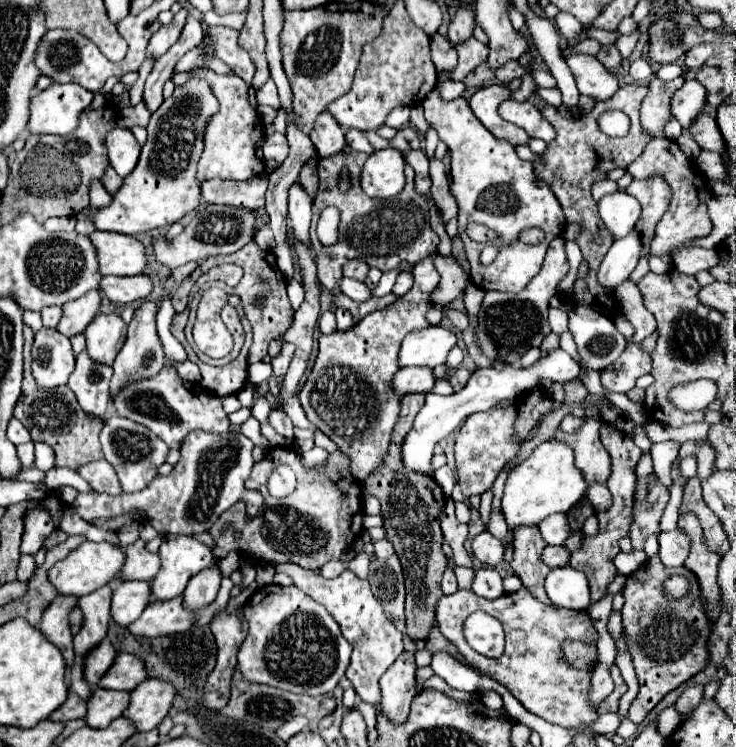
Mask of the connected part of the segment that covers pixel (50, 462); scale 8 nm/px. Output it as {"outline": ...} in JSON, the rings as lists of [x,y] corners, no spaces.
{"outline":[[[35,443],[35,467],[49,471],[55,465],[55,453],[45,443]]]}

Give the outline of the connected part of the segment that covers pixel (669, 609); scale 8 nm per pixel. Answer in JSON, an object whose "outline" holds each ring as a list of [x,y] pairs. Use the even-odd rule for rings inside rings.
{"outline":[[[657,555],[645,561],[641,569],[627,577],[623,595],[625,595],[625,605],[621,609],[623,627],[627,633],[629,651],[639,679],[639,693],[631,701],[629,719],[639,725],[669,691],[677,689],[681,683],[689,681],[693,675],[707,667],[709,663],[707,643],[711,635],[711,623],[703,611],[701,589],[695,575],[687,571],[687,567],[667,569],[665,565],[661,565]],[[669,575],[689,577],[691,591],[685,599],[667,601],[665,597],[661,597],[661,585]]]}

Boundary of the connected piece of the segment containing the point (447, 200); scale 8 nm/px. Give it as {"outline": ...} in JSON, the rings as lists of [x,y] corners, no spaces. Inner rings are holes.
{"outline":[[[433,159],[431,161],[431,199],[435,203],[435,207],[441,213],[443,223],[447,223],[451,217],[457,215],[457,201],[449,191],[449,181],[447,181],[447,173],[441,161]]]}

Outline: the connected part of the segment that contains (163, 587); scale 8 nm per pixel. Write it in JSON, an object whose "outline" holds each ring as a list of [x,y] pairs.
{"outline":[[[165,535],[159,559],[161,569],[151,581],[151,597],[159,601],[183,595],[189,579],[213,563],[211,549],[187,535]]]}

